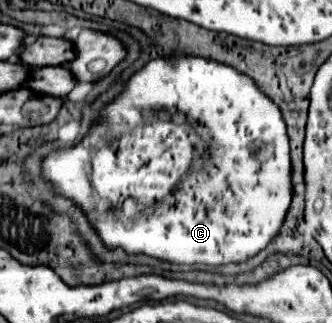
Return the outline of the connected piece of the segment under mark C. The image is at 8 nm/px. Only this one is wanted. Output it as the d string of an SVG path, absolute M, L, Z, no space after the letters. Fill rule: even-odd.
M164 55L164 57L156 57L156 59L148 61L140 71L136 71L128 79L128 83L124 85L122 95L116 97L112 103L108 103L100 111L100 119L102 121L98 125L94 125L80 143L76 143L72 147L54 149L54 151L50 151L44 157L44 161L42 161L42 179L46 183L50 183L50 187L52 187L52 191L56 195L66 197L76 207L80 207L95 230L100 223L106 223L106 227L108 227L108 219L106 217L92 217L96 207L100 207L102 203L106 203L112 209L116 209L124 219L134 221L130 231L124 233L126 239L118 241L118 247L124 249L128 255L138 255L140 253L140 255L148 255L148 257L154 257L154 259L160 259L160 261L176 263L176 265L200 263L200 265L220 267L220 265L228 265L228 263L246 263L248 259L256 257L262 249L266 249L272 243L274 235L280 233L280 227L284 223L284 215L288 215L288 207L292 205L292 195L294 195L294 187L292 187L292 161L290 161L290 139L288 139L288 133L286 133L284 117L280 117L280 107L268 95L264 95L264 91L260 91L260 87L256 87L252 77L236 71L234 67L222 65L218 61L206 61L202 57L192 57L192 55ZM202 159L210 159L212 167L204 169L198 175L192 175L192 171L198 169Z

